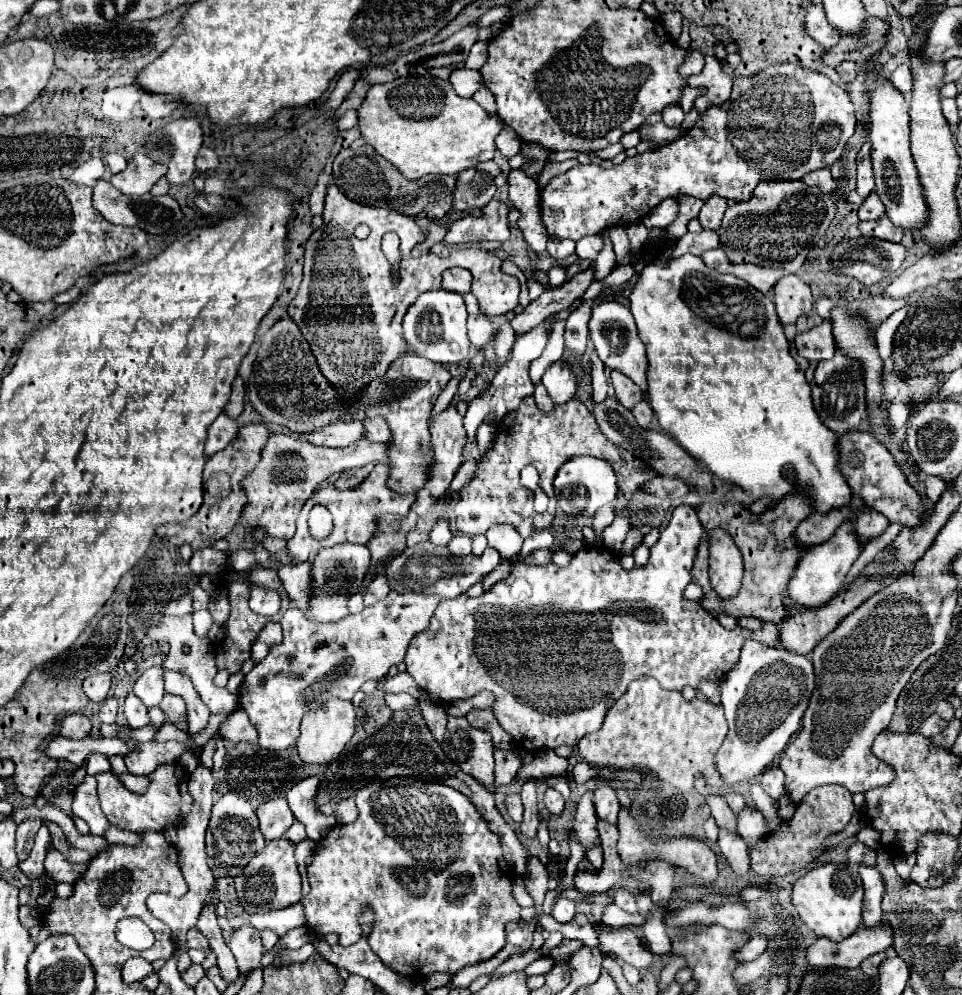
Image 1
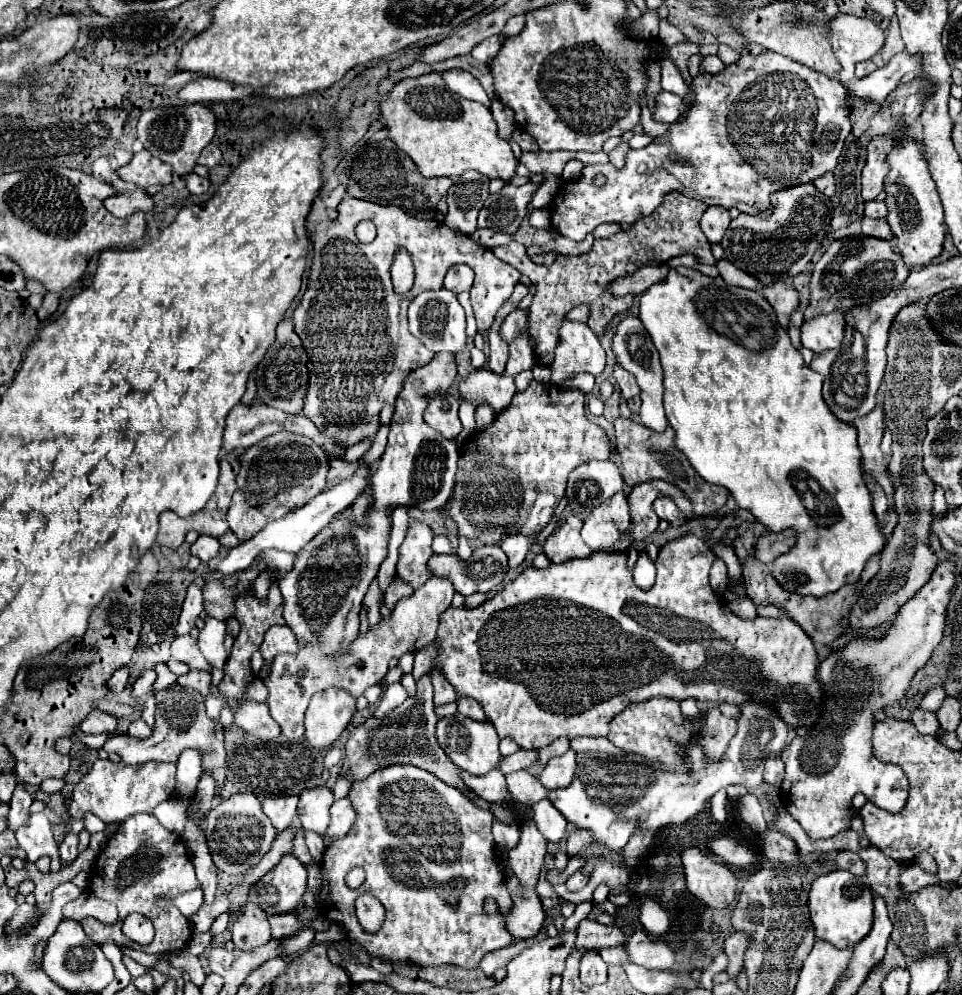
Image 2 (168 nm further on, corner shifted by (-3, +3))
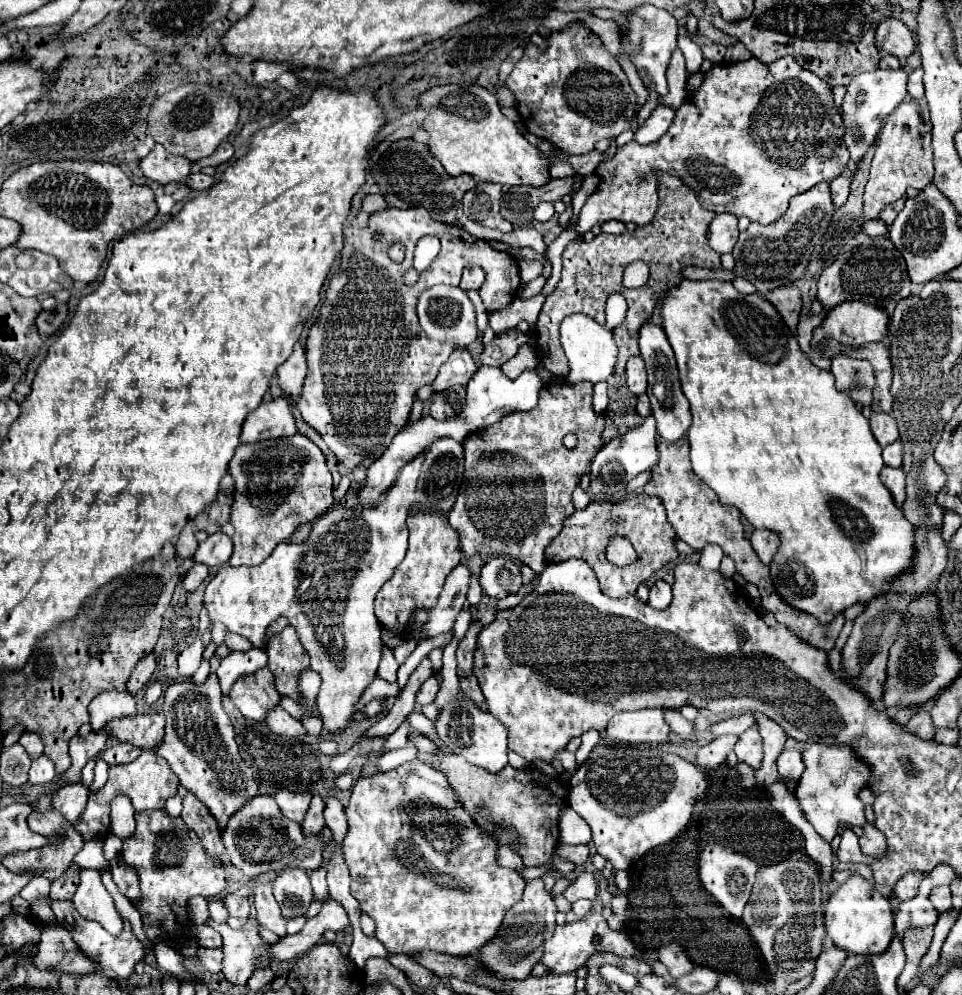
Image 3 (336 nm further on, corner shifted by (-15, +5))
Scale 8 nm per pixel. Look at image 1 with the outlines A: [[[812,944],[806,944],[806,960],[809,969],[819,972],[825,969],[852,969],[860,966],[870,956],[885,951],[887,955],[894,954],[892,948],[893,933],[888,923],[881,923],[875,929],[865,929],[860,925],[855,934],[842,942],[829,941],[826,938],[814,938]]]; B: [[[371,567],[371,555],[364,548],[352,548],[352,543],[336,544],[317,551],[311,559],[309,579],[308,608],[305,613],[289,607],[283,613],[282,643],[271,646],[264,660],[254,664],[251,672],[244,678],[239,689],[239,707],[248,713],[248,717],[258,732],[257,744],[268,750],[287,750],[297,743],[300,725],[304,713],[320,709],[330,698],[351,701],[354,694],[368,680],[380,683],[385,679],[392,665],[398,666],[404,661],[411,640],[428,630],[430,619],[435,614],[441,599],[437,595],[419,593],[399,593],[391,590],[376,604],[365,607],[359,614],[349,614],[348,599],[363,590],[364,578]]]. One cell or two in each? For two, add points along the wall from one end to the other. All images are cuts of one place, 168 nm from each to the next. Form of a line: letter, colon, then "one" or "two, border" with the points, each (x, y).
A: one
B: two, border (303, 613), (308, 620), (314, 622), (331, 622), (349, 615)

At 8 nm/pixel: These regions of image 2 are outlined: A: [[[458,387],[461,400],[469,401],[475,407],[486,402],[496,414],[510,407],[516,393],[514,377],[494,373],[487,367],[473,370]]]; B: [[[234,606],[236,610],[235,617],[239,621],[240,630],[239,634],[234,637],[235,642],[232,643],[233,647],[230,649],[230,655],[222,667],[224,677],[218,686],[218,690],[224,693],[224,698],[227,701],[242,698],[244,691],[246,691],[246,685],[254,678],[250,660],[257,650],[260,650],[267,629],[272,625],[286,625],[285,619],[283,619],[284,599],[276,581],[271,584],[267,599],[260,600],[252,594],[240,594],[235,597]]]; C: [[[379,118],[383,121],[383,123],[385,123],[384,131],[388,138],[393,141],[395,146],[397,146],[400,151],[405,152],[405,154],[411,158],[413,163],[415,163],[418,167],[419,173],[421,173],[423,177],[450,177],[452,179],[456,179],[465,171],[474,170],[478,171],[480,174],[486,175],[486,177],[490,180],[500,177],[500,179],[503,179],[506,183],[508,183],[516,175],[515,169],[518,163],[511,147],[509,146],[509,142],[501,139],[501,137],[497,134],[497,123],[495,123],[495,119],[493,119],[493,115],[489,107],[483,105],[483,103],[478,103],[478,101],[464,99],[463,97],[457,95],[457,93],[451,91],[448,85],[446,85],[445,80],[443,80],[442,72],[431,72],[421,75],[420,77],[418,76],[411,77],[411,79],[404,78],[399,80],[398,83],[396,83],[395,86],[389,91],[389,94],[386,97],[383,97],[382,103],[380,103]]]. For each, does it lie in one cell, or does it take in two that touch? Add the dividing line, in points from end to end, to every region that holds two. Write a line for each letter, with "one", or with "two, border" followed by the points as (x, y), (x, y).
A: one
B: one
C: one

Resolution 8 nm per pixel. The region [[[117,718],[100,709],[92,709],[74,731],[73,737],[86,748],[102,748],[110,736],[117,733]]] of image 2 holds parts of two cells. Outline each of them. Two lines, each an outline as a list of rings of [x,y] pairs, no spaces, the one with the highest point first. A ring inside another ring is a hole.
[[[92,709],[89,715],[83,722],[78,725],[79,730],[83,731],[84,734],[108,734],[112,736],[117,733],[117,718],[110,713],[104,713],[100,709]]]
[[[77,728],[74,731],[73,737],[75,737],[76,739],[78,739],[80,742],[82,742],[82,744],[86,747],[86,748],[102,748],[102,746],[107,742],[107,740],[109,739],[109,735],[108,734],[97,734],[97,735],[93,735],[93,734],[84,734],[83,731],[79,730],[79,728]]]

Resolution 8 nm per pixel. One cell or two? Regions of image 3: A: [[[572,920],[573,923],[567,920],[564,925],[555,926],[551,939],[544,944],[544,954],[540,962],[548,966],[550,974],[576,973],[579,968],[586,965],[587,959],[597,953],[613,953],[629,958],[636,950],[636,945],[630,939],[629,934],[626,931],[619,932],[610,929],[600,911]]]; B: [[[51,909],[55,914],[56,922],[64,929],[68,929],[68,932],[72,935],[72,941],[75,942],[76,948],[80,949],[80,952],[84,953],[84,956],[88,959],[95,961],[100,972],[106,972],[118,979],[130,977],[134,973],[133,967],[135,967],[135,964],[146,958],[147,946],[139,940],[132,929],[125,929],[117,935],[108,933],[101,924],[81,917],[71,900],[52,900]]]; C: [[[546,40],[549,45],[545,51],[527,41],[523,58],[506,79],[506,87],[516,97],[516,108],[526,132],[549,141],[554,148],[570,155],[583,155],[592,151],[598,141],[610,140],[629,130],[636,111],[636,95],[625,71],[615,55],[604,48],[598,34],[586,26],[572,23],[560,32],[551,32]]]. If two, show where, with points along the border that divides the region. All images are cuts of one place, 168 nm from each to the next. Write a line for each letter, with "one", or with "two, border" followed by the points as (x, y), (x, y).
A: one
B: one
C: one

